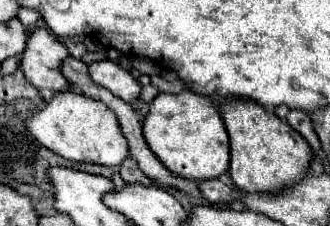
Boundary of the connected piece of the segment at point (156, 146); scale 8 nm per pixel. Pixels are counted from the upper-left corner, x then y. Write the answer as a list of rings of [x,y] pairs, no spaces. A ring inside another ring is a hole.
[[[181,91],[177,95],[173,93],[159,93],[151,105],[149,105],[149,113],[143,119],[143,137],[149,145],[149,149],[155,153],[155,157],[173,173],[185,179],[193,179],[193,181],[205,181],[205,179],[213,179],[219,177],[223,171],[227,171],[229,167],[229,139],[227,139],[227,131],[225,131],[225,123],[219,115],[219,111],[215,109],[213,101],[205,95],[193,93],[193,91]]]

